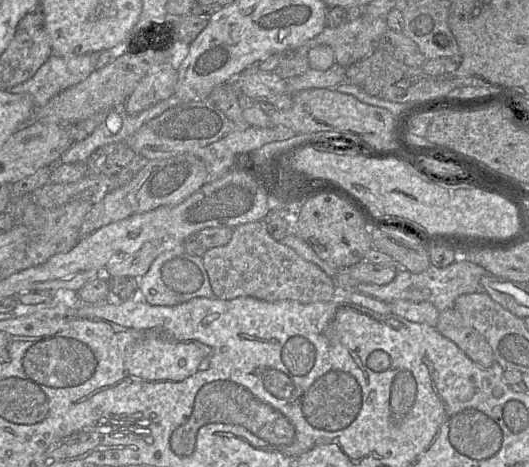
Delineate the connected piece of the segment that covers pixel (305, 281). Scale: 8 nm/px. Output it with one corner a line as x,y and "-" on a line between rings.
262,221
233,228
230,241
224,246
207,249
202,259
212,291
218,299
254,297
268,302
293,300
314,303
338,298
334,279
317,265
301,258
293,249
274,240

